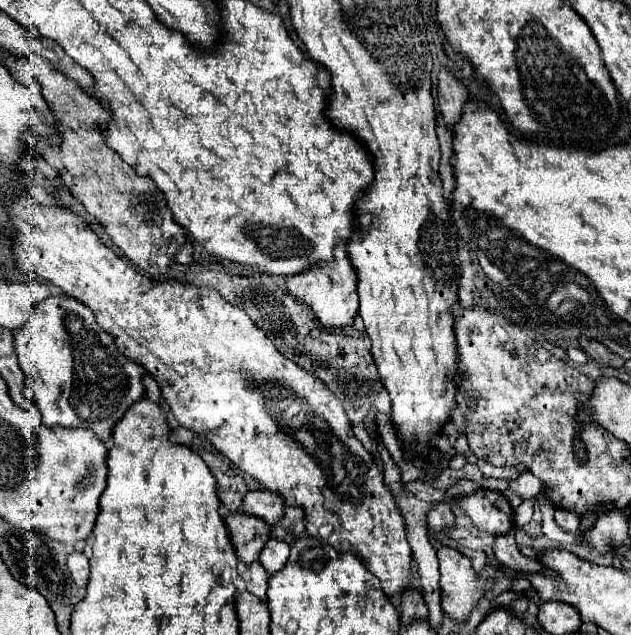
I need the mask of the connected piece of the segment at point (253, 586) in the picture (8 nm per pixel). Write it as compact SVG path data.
M252 562L248 566L248 570L242 574L248 592L252 592L256 598L260 598L262 602L266 602L266 590L268 590L268 574L264 572L264 568L260 566L260 562Z

